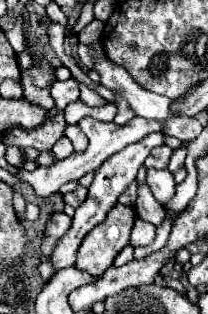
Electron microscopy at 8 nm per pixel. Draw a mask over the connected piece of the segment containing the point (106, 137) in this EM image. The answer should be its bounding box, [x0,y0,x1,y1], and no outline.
[21,117,161,199]

